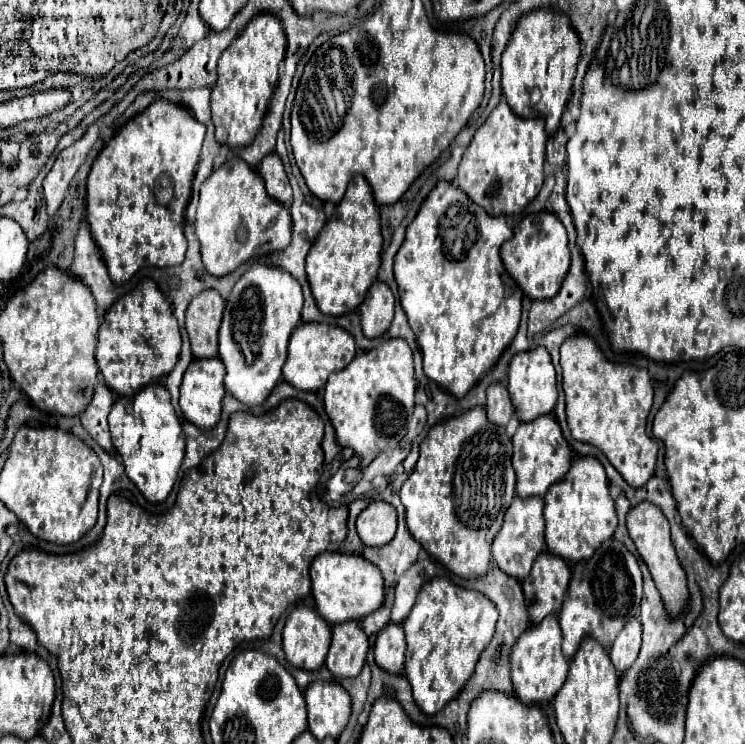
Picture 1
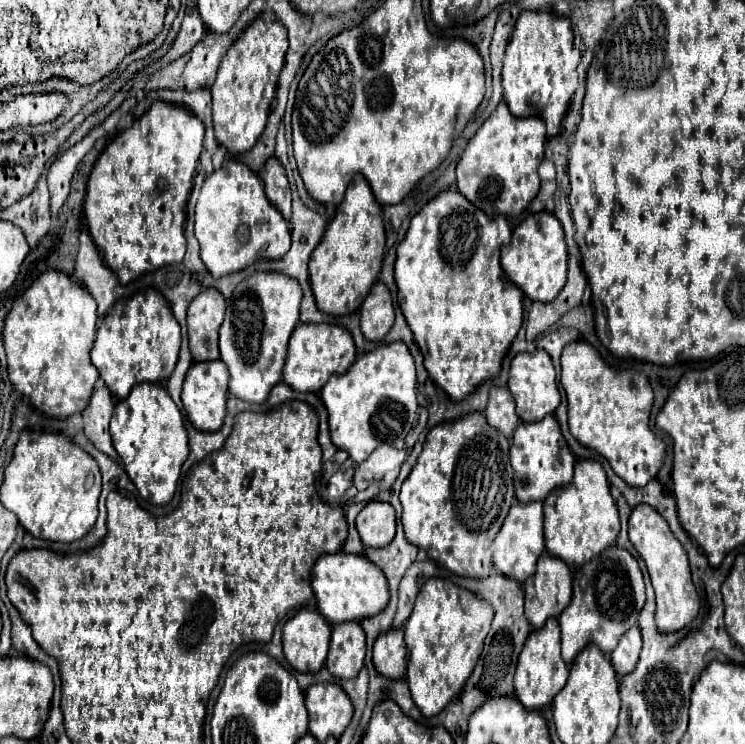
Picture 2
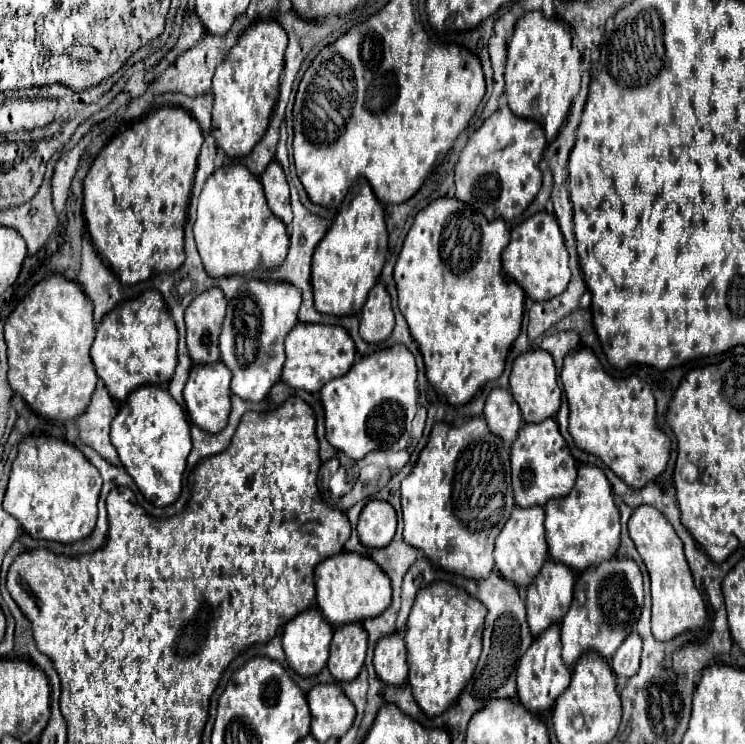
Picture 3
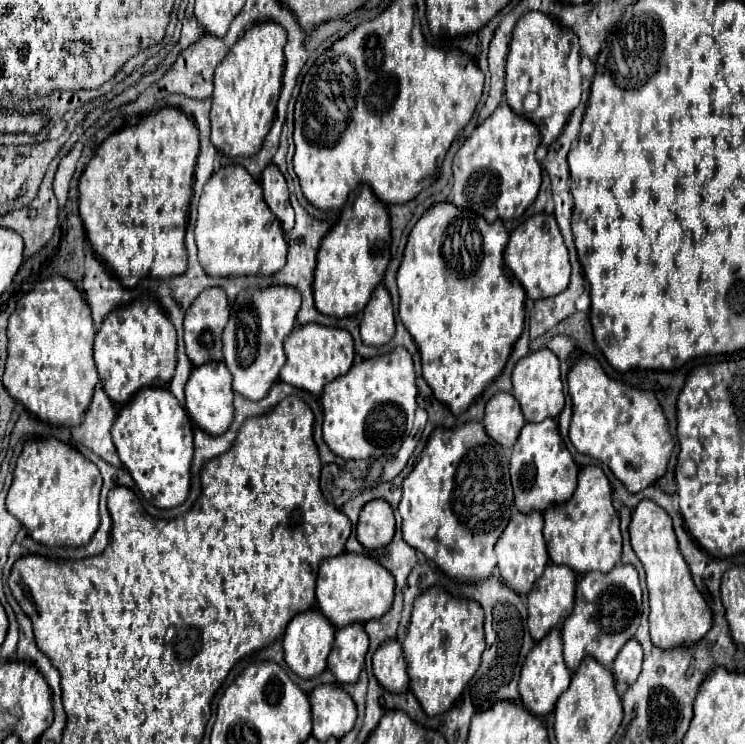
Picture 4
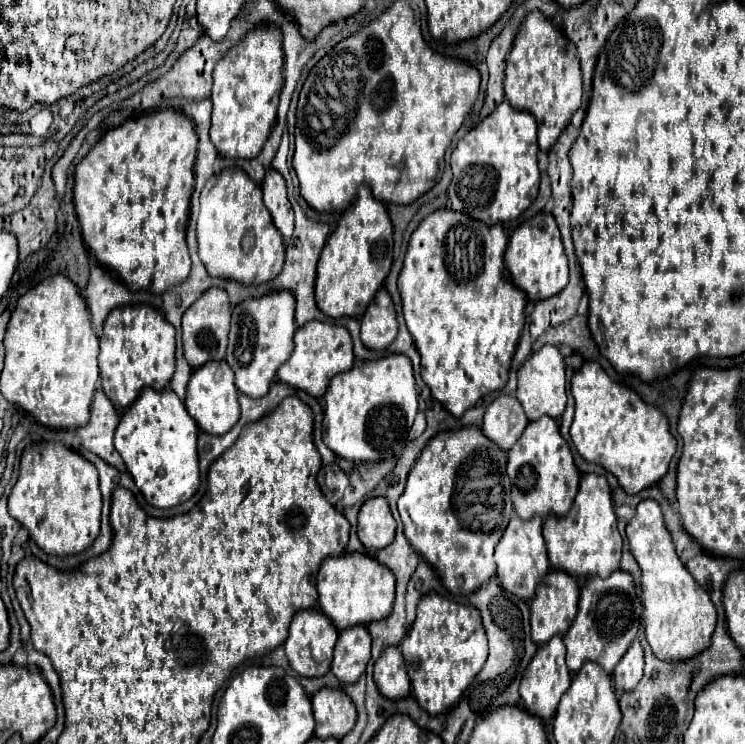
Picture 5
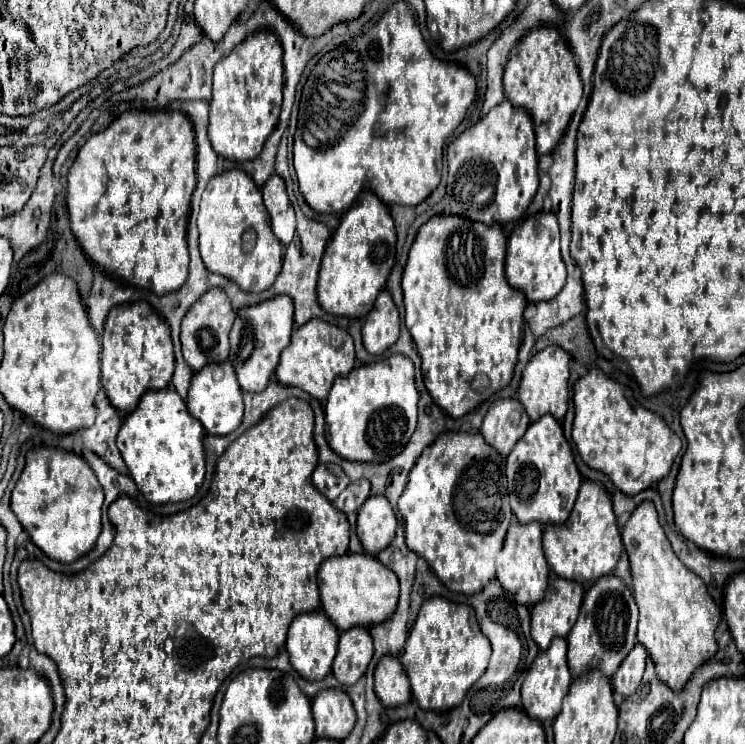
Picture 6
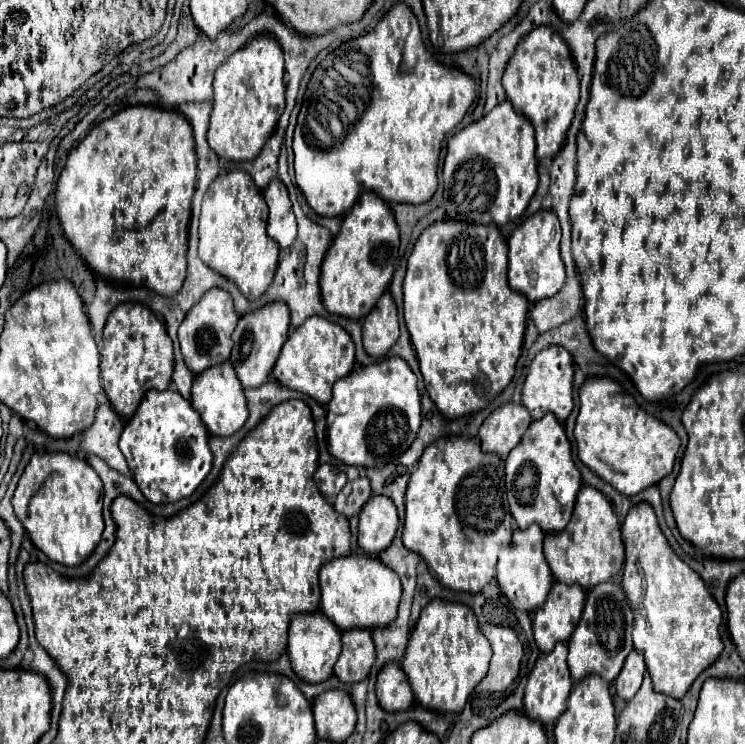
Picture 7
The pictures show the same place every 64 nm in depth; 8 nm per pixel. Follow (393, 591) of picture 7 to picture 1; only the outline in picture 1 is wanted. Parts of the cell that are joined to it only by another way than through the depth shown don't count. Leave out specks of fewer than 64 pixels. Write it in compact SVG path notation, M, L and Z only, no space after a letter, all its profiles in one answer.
M322 552L310 568L310 578L316 610L320 616L324 616L324 620L328 620L328 624L360 620L372 614L384 602L384 580L380 570L360 554Z

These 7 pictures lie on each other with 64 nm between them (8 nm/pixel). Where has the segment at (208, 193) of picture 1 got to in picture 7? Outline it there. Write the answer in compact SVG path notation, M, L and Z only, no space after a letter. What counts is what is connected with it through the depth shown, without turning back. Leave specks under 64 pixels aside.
M242 170L226 172L222 178L218 176L204 194L200 212L200 258L208 268L232 280L252 300L266 292L278 268L280 246L266 234L266 220L268 208L262 192Z

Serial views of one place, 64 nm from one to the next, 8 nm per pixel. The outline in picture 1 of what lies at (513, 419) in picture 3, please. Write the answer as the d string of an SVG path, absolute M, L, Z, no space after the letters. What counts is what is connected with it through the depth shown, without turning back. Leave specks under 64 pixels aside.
M492 382L486 390L486 412L488 412L488 420L500 426L506 426L510 420L510 414L514 412L508 390L504 384L500 382Z

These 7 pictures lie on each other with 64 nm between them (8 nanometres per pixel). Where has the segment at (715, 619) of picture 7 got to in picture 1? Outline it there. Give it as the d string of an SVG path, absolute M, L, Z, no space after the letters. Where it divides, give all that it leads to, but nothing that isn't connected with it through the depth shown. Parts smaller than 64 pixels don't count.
M640 502L638 506L634 506L628 516L626 516L626 526L628 526L628 534L634 540L640 558L646 562L654 584L668 608L668 612L672 612L674 616L680 614L686 608L686 600L688 600L688 588L686 588L686 574L678 562L678 556L674 552L672 540L670 540L670 524L666 520L666 516L660 512L660 508L656 508L654 504L648 502Z

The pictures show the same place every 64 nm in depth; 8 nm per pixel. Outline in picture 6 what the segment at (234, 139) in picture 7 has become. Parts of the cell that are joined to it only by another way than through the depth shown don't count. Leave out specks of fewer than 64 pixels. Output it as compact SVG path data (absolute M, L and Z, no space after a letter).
M258 30L214 66L214 90L210 102L210 128L208 128L212 148L228 160L254 160L278 122L282 106L282 86L284 68L280 40L272 30Z

